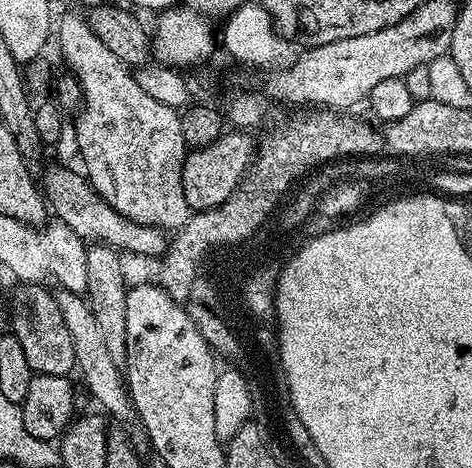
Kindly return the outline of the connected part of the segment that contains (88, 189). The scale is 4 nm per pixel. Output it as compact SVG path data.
M45 165L42 170L42 193L51 213L67 227L72 228L86 243L112 246L125 255L141 254L144 258L155 260L164 254L170 238L159 226L143 226L114 212L114 208L106 204L104 197L93 188L83 173L75 174L68 166L47 166Z

